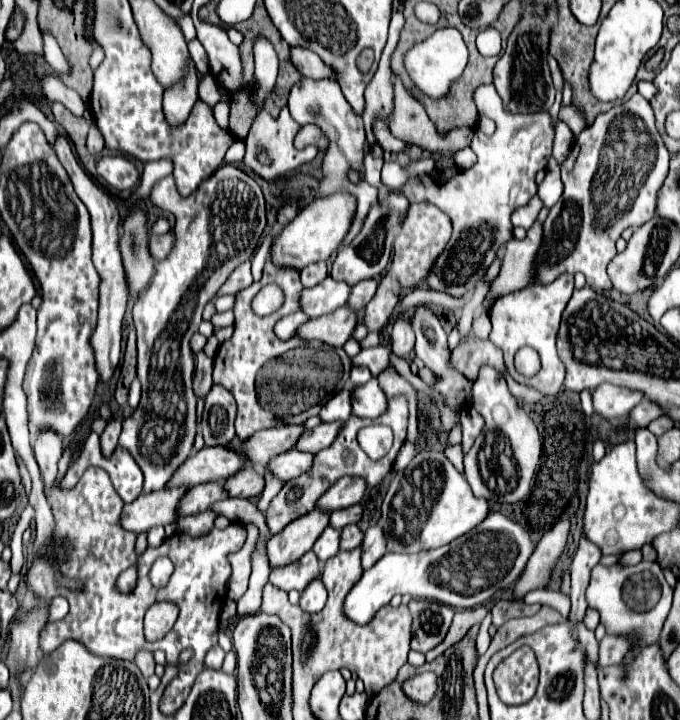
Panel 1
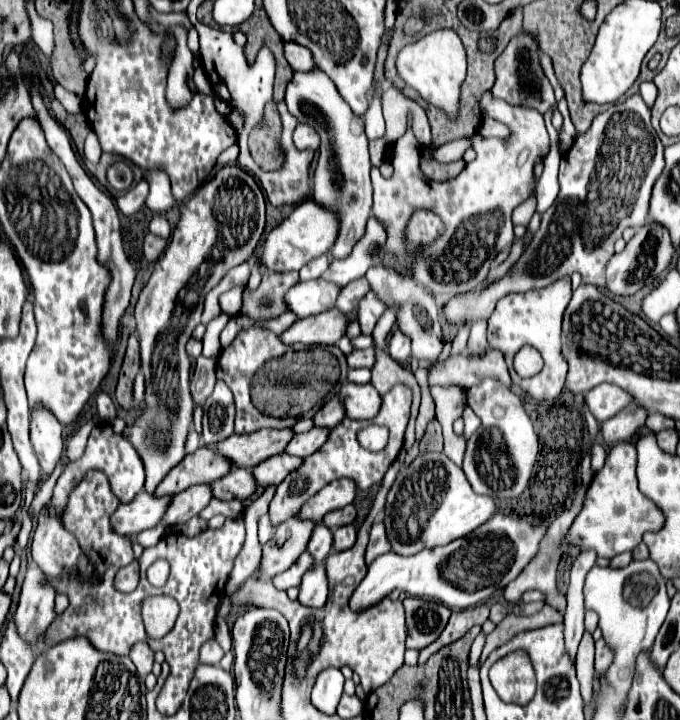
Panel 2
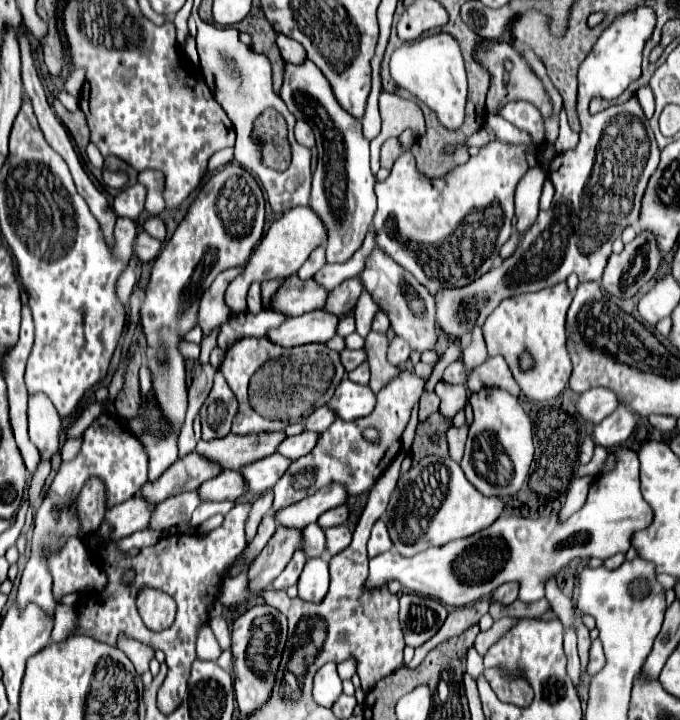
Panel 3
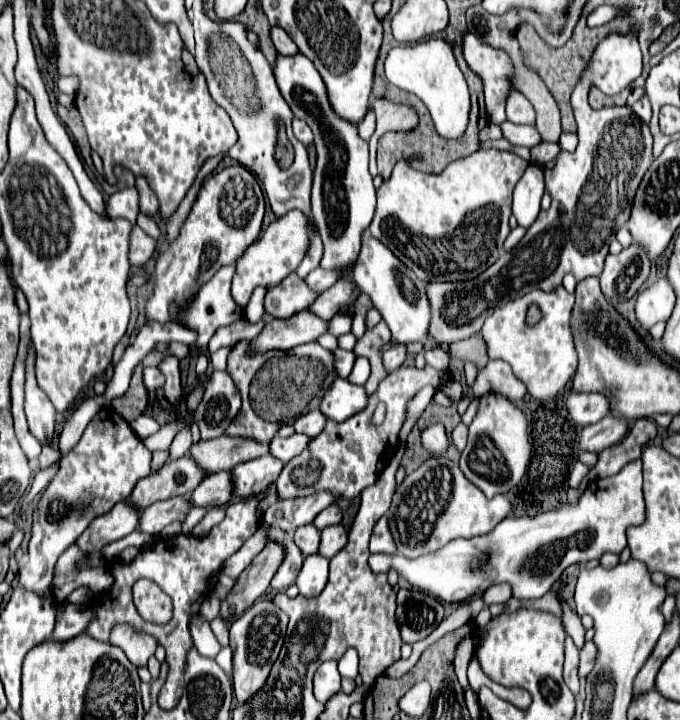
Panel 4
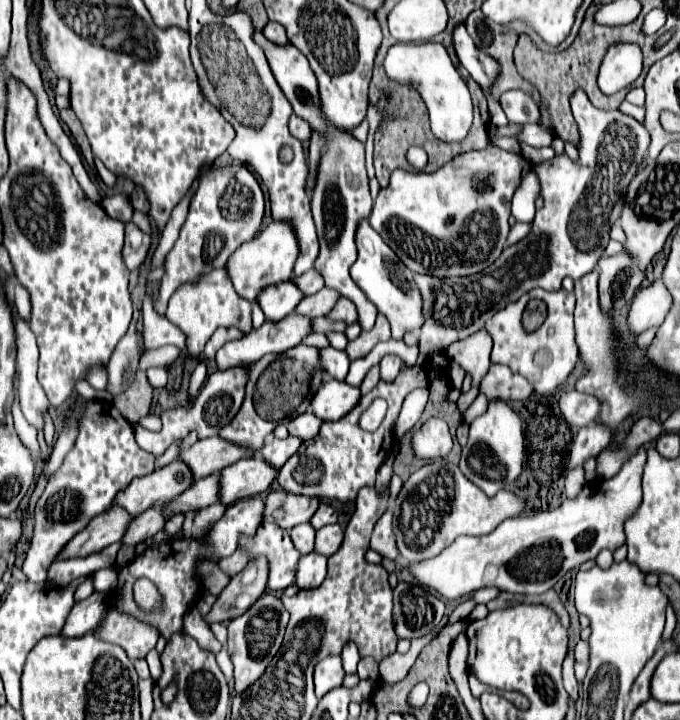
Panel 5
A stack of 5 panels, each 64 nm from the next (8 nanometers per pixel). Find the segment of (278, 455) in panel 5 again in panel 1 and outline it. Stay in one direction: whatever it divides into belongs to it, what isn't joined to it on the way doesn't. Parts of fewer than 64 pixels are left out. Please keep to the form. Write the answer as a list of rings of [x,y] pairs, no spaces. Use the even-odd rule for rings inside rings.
[[[324,422],[310,432],[306,430],[306,434],[302,434],[302,438],[298,440],[296,450],[318,454],[318,450],[328,448],[336,440],[336,434],[338,434],[340,426],[344,426],[344,422]]]

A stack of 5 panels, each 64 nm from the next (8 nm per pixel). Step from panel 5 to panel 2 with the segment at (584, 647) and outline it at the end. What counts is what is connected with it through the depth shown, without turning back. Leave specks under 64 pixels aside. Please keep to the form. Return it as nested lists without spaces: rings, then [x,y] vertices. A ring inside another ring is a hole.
[[[602,640],[596,642],[596,674],[602,674],[612,664],[612,648]]]

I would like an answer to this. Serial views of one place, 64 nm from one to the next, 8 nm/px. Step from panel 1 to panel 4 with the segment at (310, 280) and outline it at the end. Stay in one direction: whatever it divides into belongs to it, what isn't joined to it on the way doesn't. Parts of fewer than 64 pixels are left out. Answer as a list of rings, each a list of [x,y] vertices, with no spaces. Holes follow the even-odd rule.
[[[316,236],[316,238],[312,238],[310,250],[308,250],[306,258],[302,260],[302,264],[298,266],[296,274],[298,274],[300,278],[306,278],[314,268],[320,266],[320,258],[322,258],[322,240],[320,240],[320,236]]]

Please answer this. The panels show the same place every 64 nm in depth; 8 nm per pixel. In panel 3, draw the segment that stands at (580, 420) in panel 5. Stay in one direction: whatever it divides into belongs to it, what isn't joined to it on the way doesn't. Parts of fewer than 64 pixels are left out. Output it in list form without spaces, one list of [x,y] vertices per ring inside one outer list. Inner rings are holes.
[[[592,388],[584,394],[580,394],[576,408],[578,414],[590,422],[602,422],[608,414],[612,414],[612,410],[616,410],[620,406],[620,398],[614,390],[608,388]]]

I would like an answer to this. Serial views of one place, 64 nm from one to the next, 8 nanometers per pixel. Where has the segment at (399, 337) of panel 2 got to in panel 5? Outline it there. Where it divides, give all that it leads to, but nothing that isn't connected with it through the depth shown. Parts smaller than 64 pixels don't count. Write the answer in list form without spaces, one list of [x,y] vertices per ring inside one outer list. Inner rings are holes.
[[[388,354],[380,360],[380,374],[382,374],[382,380],[394,380],[398,376],[402,368],[402,358],[400,356],[394,356],[394,354]]]

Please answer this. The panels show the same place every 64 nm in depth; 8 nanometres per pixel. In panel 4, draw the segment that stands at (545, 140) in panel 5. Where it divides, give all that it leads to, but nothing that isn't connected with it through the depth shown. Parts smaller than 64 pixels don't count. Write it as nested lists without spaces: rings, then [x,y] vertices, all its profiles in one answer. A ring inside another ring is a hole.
[[[506,120],[506,122],[500,124],[500,128],[502,128],[504,138],[512,146],[528,146],[528,148],[532,148],[532,146],[542,142],[542,138],[540,138],[540,134],[538,134],[538,130],[534,126],[516,126],[516,124]]]

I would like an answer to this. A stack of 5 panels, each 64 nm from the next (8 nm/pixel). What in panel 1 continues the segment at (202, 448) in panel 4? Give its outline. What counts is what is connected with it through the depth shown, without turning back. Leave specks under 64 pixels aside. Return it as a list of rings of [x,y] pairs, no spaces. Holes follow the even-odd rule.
[[[304,426],[268,428],[268,430],[260,430],[252,438],[248,438],[240,448],[234,442],[230,442],[228,446],[242,452],[246,456],[248,464],[266,466],[270,462],[270,458],[292,450],[296,446],[296,442],[300,440],[300,434],[304,434],[304,430],[306,430]]]

